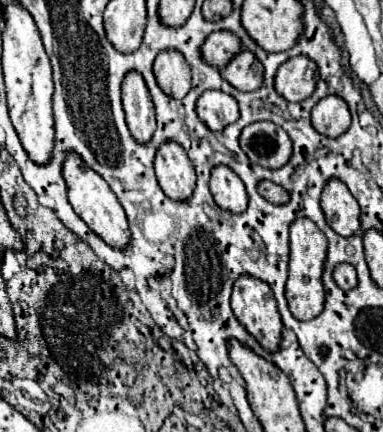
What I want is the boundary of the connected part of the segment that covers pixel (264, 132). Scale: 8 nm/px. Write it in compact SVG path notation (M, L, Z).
M252 122L240 134L240 148L250 162L264 168L280 168L292 156L292 142L284 128L272 122Z

